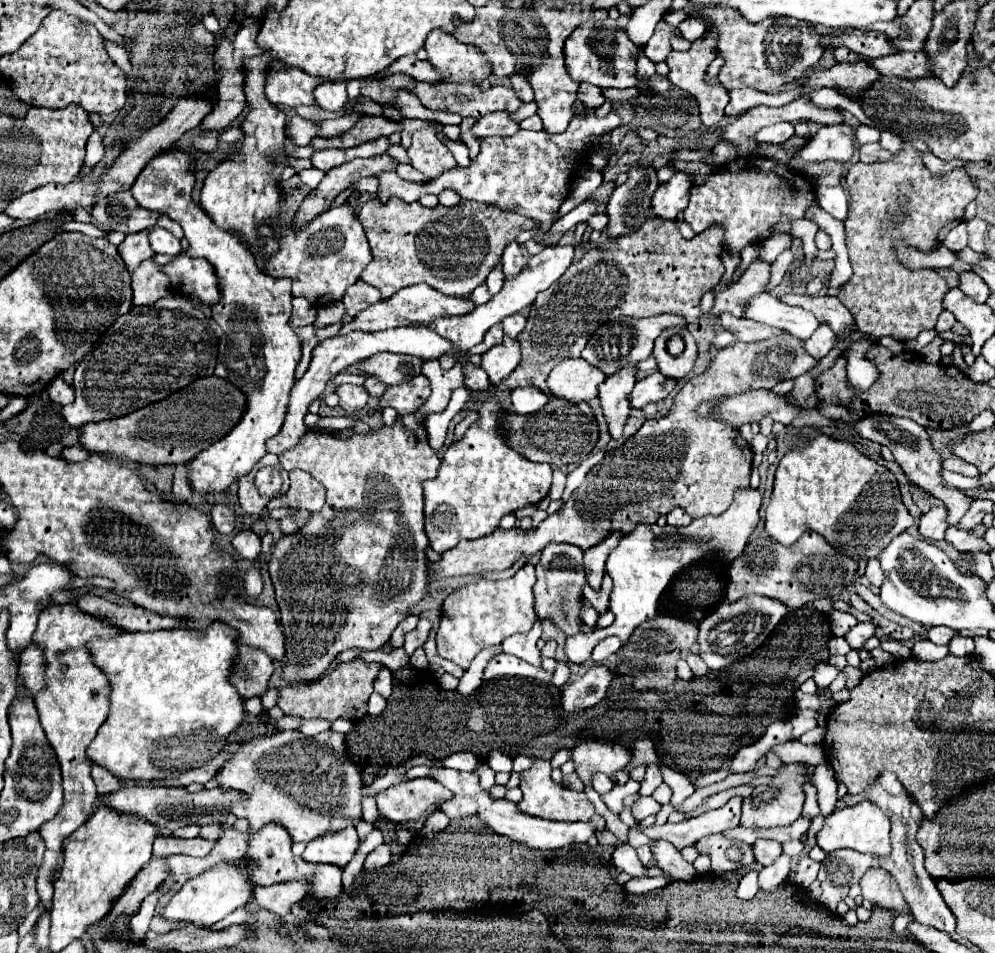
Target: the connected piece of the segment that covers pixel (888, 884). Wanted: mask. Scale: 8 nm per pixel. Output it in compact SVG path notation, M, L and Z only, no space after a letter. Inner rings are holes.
M870 868L860 880L860 888L862 888L862 896L870 900L874 906L890 910L894 914L904 914L908 908L896 882L882 868Z

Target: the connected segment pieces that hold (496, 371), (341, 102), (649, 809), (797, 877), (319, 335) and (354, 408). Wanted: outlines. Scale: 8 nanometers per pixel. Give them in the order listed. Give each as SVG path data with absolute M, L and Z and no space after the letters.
M504 338L502 344L482 354L482 370L490 376L492 384L500 384L520 364L520 344L512 338Z
M324 82L316 88L314 96L316 104L328 112L340 112L346 108L346 102L350 102L344 82Z
M652 796L638 798L638 800L634 802L634 806L632 806L632 814L634 814L634 818L636 818L638 822L644 820L646 816L650 816L650 814L658 814L658 810L660 810L660 804L658 804Z
M804 856L800 858L796 870L794 870L794 882L802 884L804 888L808 888L814 880L816 880L816 874L818 874L818 868L820 868L820 862Z
M338 322L335 324L331 324L325 328L318 328L315 325L313 325L313 328L315 330L316 338L319 341L322 341L325 340L326 338L337 335L342 325L343 325L342 322Z
M342 384L338 388L338 396L340 396L340 406L346 412L358 412L360 408L366 406L366 390L364 390L364 386Z

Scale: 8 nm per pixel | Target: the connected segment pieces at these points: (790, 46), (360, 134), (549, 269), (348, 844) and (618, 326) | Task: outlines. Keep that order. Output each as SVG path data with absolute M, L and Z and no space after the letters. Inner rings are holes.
M704 8L698 16L702 16L708 26L716 28L720 34L718 52L724 56L726 64L722 66L718 80L726 90L748 86L760 92L780 90L784 84L802 80L802 76L818 64L824 52L814 26L796 18L766 18L752 24L734 8Z
M364 116L352 130L348 130L342 136L334 138L316 138L312 140L312 146L316 150L326 148L352 148L356 144L374 140L378 136L390 136L392 132L402 132L402 126L398 122L392 122L388 118L376 118L376 116Z
M552 246L552 248L544 248L540 254L530 258L530 266L526 266L520 274L508 278L502 286L502 290L490 298L490 302L476 306L472 312L462 314L462 316L448 316L448 318L436 318L432 324L426 324L426 328L430 328L432 332L440 334L442 338L446 338L456 350L470 350L472 346L480 344L484 334L488 332L488 328L492 328L494 324L502 322L506 316L520 312L526 306L532 306L532 302L536 300L536 296L544 290L550 288L552 282L556 282L572 264L574 258L574 246Z
M348 828L348 832L338 832L336 836L320 836L320 840L312 840L306 846L302 858L308 862L336 864L344 868L348 860L352 860L356 848L358 848L356 828Z
M660 314L660 316L650 316L650 318L630 318L630 316L620 316L612 322L602 324L588 340L586 348L582 350L582 358L602 370L606 376L616 374L622 368L634 368L638 362L646 360L652 354L654 340L660 336L664 328L678 326L678 328L688 328L688 322L680 314Z

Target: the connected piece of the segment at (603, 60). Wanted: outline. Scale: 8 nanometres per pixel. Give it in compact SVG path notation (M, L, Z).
M580 24L564 44L566 70L576 82L590 82L600 88L630 88L638 86L636 56L638 46L626 38L620 38L614 30L598 30L588 24Z

